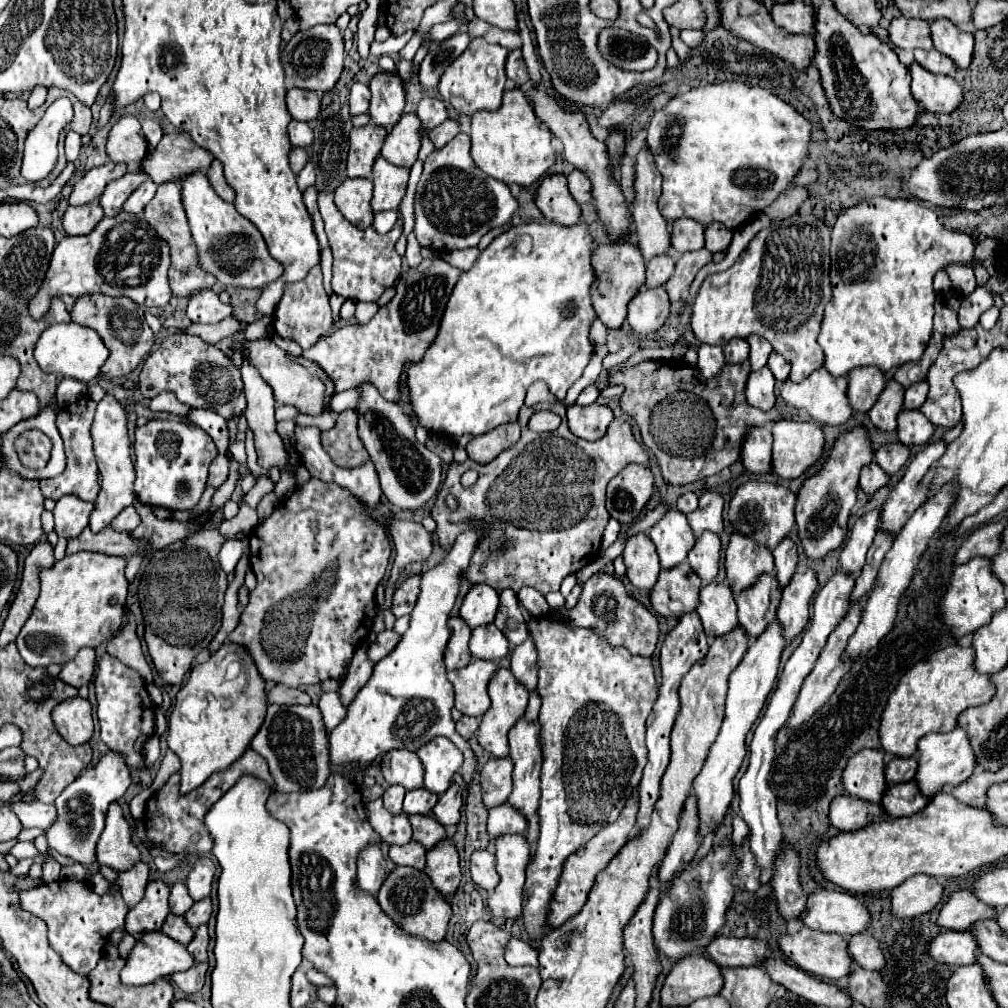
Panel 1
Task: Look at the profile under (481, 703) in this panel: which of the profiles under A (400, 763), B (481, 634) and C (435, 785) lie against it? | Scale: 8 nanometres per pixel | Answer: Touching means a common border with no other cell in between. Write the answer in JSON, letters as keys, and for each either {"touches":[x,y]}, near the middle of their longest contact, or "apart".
{"A":"apart","B":{"touches":[486,660]},"C":"apart"}

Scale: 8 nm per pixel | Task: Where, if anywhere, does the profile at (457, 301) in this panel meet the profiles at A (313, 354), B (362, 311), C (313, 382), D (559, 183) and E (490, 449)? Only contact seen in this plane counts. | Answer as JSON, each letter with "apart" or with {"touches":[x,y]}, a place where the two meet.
{"A":{"touches":[439,324]},"B":"apart","C":"apart","D":{"touches":[562,224]},"E":{"touches":[495,427]}}

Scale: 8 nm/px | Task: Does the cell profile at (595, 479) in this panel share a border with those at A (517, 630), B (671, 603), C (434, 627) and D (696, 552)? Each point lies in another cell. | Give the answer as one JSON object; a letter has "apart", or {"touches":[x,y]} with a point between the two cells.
{"A":{"touches":[510,589]},"B":"apart","C":{"touches":[466,530]},"D":"apart"}

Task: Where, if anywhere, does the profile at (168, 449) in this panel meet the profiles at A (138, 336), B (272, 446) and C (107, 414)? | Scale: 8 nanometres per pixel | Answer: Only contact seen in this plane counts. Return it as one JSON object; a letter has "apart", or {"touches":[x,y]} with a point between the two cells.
{"A":"apart","B":"apart","C":{"touches":[133,466]}}

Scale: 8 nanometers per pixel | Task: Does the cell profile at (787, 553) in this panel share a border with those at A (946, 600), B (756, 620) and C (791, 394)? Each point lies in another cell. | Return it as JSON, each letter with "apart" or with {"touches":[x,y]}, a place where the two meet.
{"A":"apart","B":{"touches":[777,580]},"C":"apart"}

